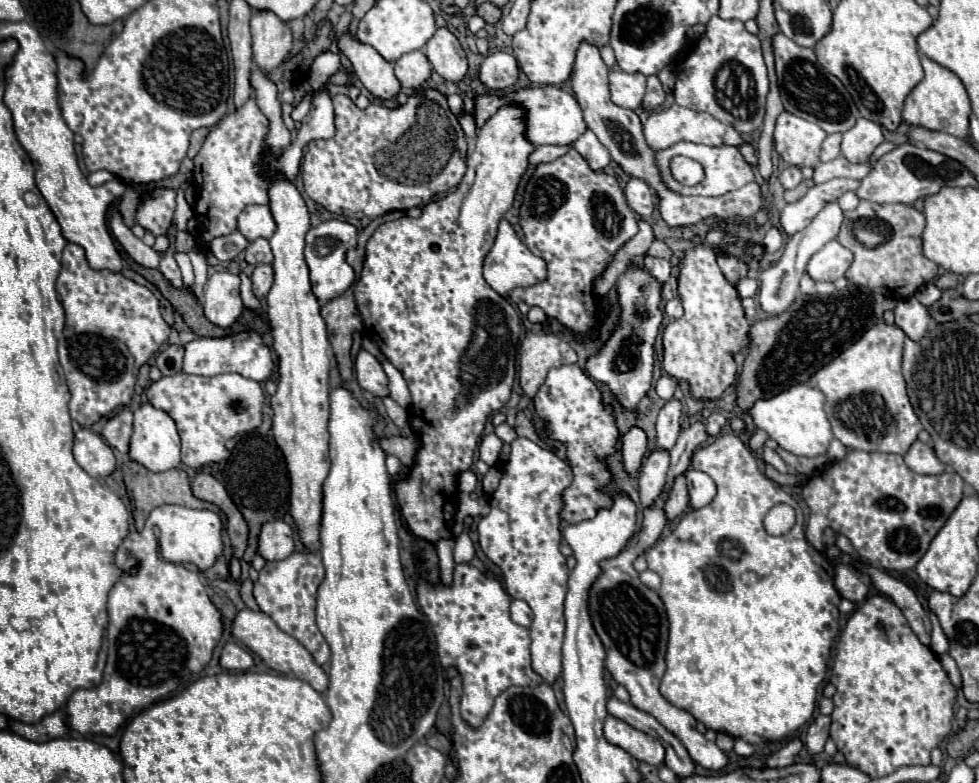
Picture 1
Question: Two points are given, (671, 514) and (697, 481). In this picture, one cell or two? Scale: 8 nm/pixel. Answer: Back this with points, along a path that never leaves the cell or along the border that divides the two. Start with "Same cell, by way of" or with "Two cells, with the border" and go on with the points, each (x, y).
Two cells, with the border (685, 474), (687, 479), (687, 490), (689, 495), (688, 505), (690, 509)

